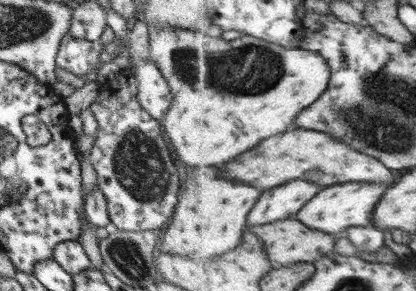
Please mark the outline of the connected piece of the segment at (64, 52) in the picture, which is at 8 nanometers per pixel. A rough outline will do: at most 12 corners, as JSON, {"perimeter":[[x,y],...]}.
{"perimeter":[[67,32],[54,64],[85,78],[99,59],[98,40],[75,39]]}

